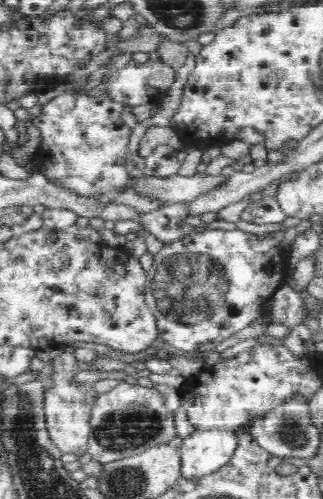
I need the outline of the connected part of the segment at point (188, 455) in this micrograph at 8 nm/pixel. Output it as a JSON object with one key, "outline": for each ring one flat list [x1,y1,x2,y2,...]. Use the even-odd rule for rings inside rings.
{"outline":[[198,429,183,439,181,477,195,479,226,467,239,448,239,431]]}

